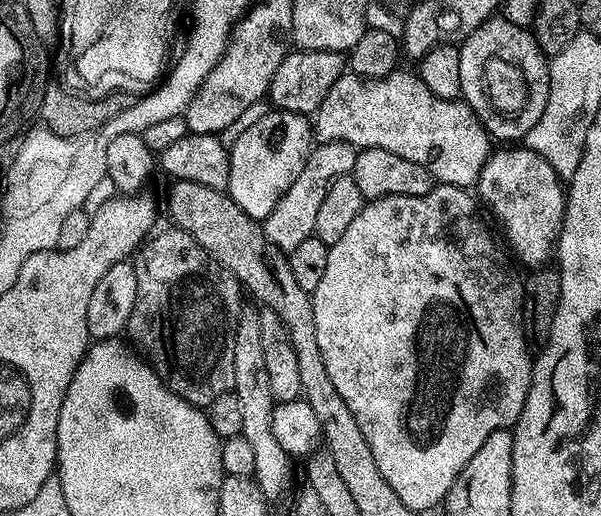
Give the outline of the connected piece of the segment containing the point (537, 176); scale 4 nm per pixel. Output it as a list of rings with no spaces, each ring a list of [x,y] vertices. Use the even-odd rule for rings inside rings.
[[[527,145],[505,147],[508,147],[505,151],[493,150],[489,154],[480,171],[480,179],[474,187],[478,192],[479,202],[483,206],[485,203],[492,210],[493,217],[504,226],[504,235],[508,238],[509,245],[512,246],[511,254],[513,256],[516,254],[526,266],[532,267],[528,269],[536,269],[547,264],[544,262],[548,258],[550,260],[553,258],[556,244],[560,241],[560,230],[564,224],[566,187],[558,177],[558,173],[554,173],[554,169],[550,169],[550,164],[542,161],[542,157],[538,157],[538,153],[534,153]]]

